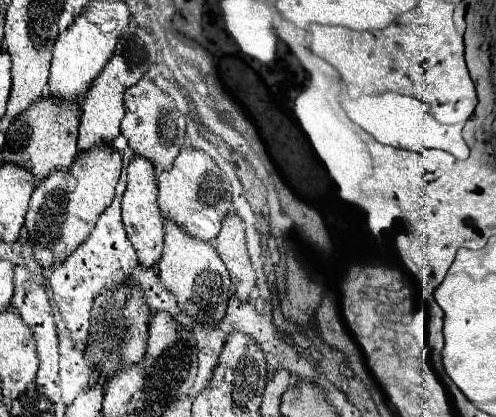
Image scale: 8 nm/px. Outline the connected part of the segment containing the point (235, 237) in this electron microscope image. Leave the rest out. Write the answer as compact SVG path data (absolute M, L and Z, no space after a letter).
M228 213L222 221L222 229L214 241L218 255L230 269L230 277L236 287L236 295L240 301L252 297L252 287L256 283L256 273L252 269L252 261L246 249L244 221L238 213Z

